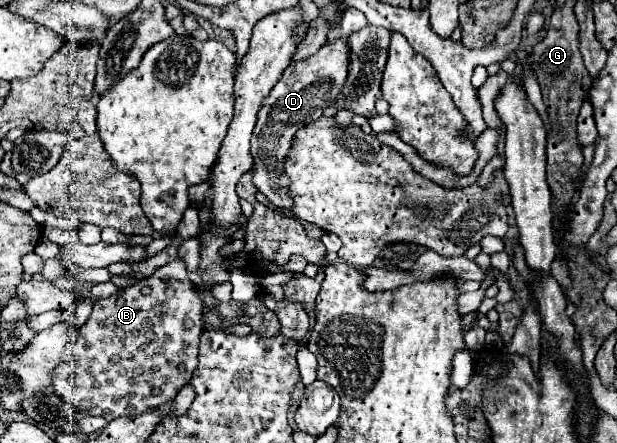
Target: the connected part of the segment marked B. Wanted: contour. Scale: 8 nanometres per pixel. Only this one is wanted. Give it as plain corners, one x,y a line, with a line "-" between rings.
176,259
152,273
152,277
122,289
120,295
100,299
92,307
92,315
80,327
80,339
68,347
70,357
52,371
52,391
66,403
72,403
80,413
104,417
106,421
118,417
142,415
142,411
156,409
176,397
176,393
190,383
198,365
198,345
204,331
202,301
194,293
194,285
186,275
186,265

